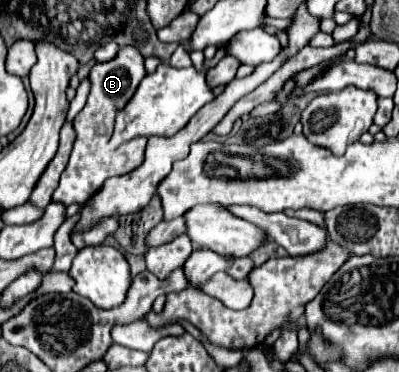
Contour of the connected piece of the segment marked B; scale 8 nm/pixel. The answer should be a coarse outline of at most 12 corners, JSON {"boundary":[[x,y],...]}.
{"boundary":[[135,47],[89,73],[77,141],[53,201],[85,203],[143,163],[147,137],[113,151],[117,111],[147,73]]}

